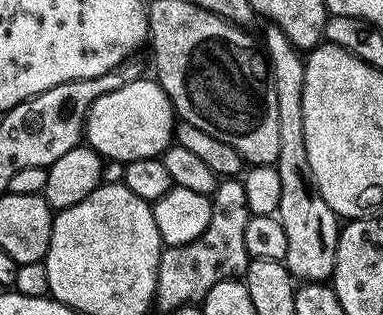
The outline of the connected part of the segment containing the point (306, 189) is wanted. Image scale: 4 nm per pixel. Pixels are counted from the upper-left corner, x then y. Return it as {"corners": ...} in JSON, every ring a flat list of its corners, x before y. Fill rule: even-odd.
{"corners":[[266,26,263,50,269,61,269,75,275,85,275,105,279,105,279,157,276,161,283,194,279,196,276,216,287,232,287,257,284,264,294,280,301,283,323,283,332,280,337,252,339,217,323,201,307,161,307,141,303,137,303,77,306,56,283,33,283,29]]}

